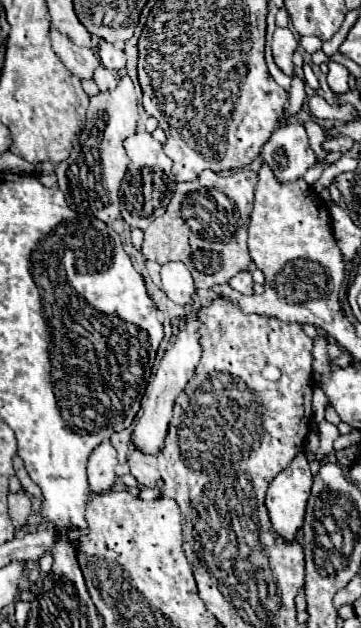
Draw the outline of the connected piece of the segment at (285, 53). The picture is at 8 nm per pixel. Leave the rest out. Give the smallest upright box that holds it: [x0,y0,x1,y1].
[272,27,298,75]

